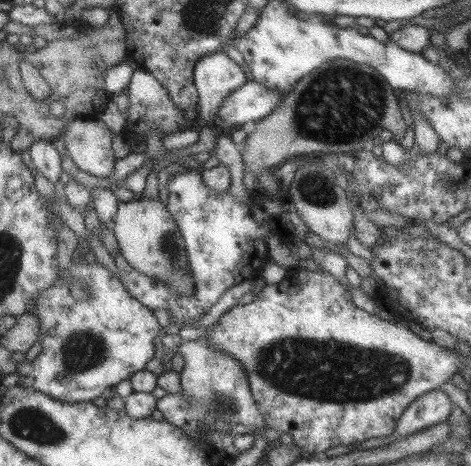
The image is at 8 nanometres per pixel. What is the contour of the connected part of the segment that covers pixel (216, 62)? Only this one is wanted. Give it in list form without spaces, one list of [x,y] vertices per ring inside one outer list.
[[[223,50],[196,61],[193,81],[199,96],[197,122],[210,125],[227,97],[246,82],[246,74]]]

